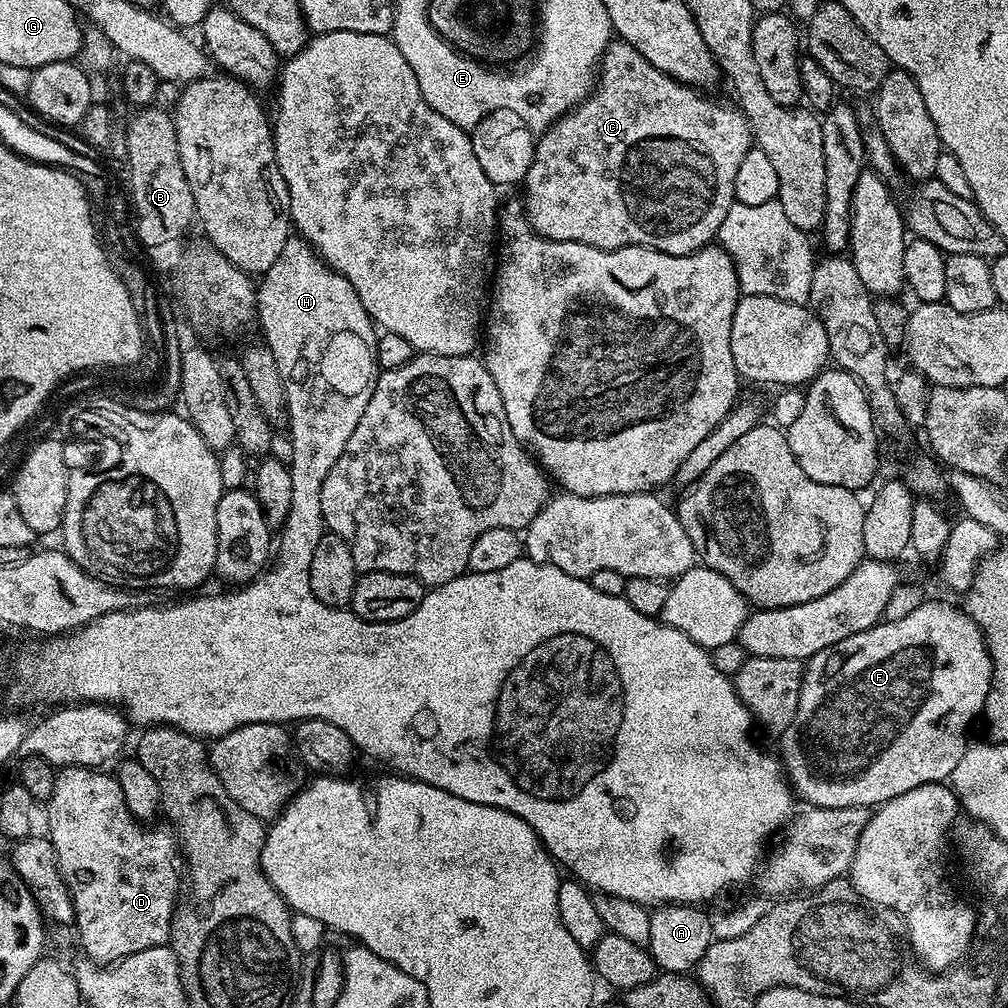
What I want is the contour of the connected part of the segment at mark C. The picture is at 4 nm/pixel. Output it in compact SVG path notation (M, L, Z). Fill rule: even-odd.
M623 42L609 44L598 65L598 83L594 94L581 100L571 112L564 113L543 133L544 137L540 136L535 141L533 164L522 181L522 189L528 195L526 219L533 233L545 236L548 240L573 240L586 246L604 248L607 252L626 246L642 246L671 256L688 256L699 248L711 245L717 239L722 222L734 203L734 174L738 174L742 158L746 158L749 148L754 144L752 125L743 112L732 108L727 108L716 100L707 100L697 89L680 83L673 76L667 76L662 70L646 62L646 58L638 54L634 46Z

